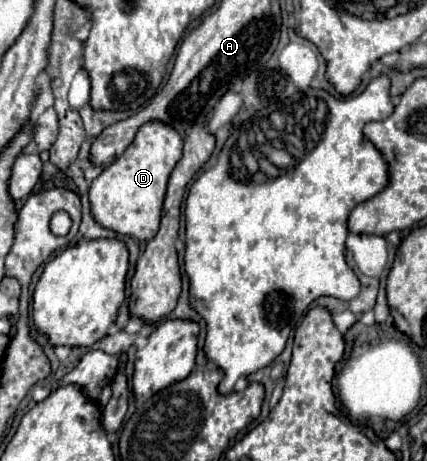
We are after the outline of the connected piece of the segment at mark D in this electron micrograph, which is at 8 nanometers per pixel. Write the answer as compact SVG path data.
M147 122L139 128L127 150L109 164L91 184L89 202L95 222L137 242L151 240L159 230L165 188L171 170L181 158L183 140L179 132L161 122Z

